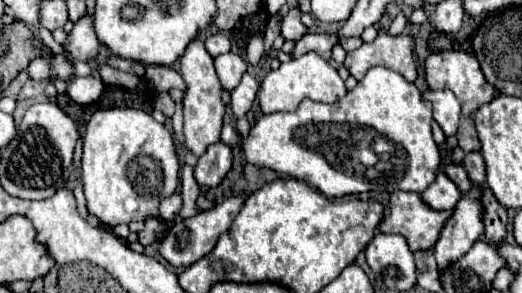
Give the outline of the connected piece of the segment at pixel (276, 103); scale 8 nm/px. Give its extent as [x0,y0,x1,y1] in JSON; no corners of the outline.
[259,52,345,114]

